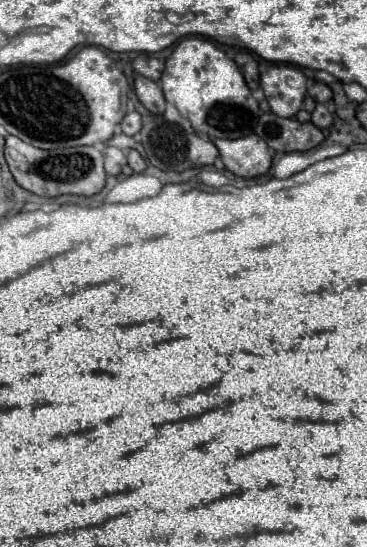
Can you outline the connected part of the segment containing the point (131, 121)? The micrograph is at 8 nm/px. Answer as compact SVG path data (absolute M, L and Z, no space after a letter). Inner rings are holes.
M136 111L128 113L128 115L122 119L122 123L120 123L120 129L122 129L122 133L126 133L126 135L136 135L136 133L140 131L140 127L142 127L142 119L140 119L140 113L136 113Z

